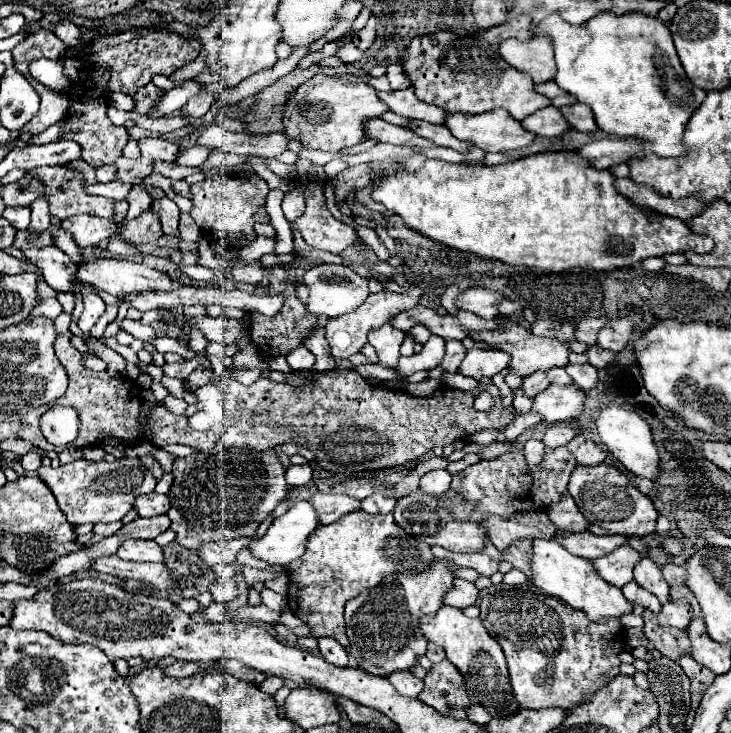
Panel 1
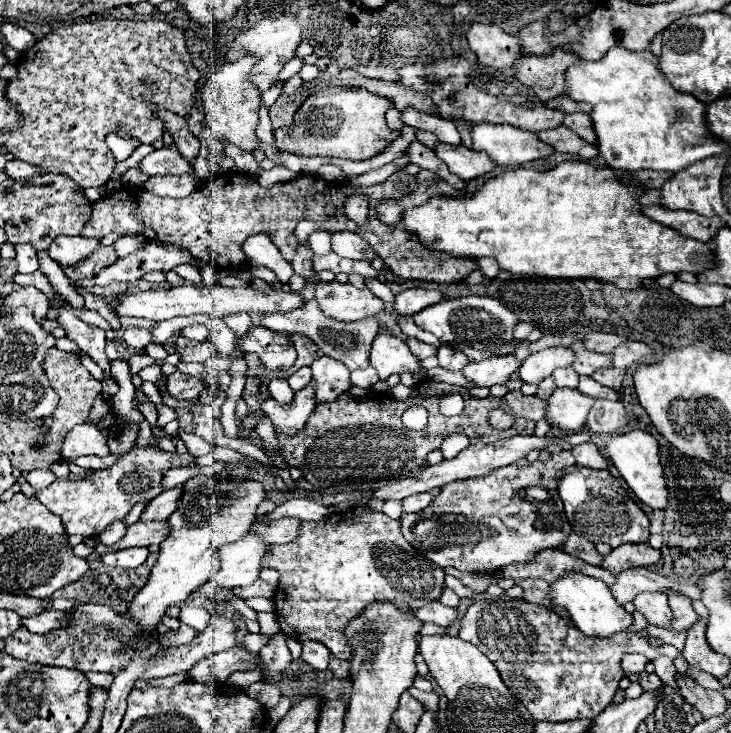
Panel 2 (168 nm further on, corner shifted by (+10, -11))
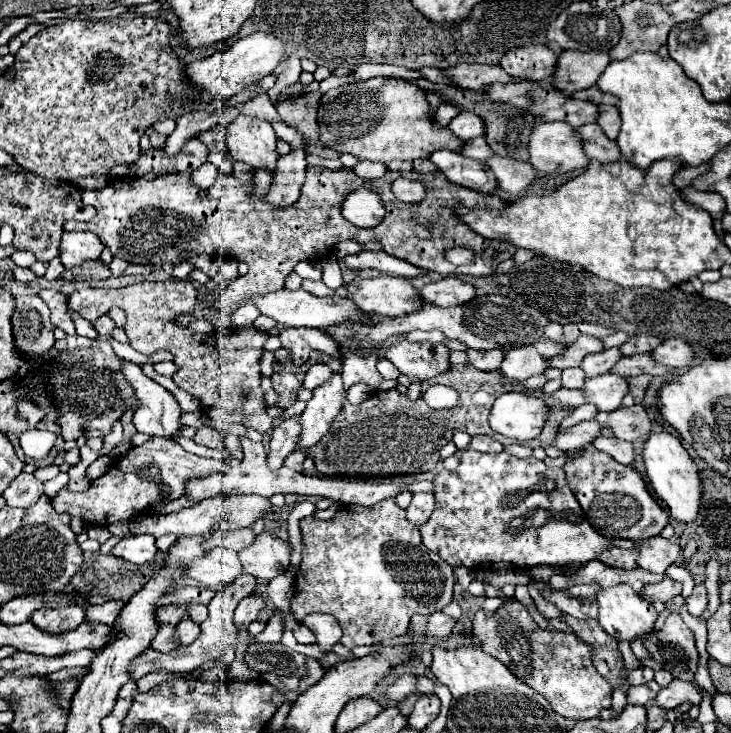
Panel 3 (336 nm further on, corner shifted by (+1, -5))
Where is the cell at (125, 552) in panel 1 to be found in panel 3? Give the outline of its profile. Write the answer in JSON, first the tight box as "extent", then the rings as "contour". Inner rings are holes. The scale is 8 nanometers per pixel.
{"extent":[111,536,157,564],"contour":[[[125,536],[115,544],[111,554],[125,558],[133,564],[145,564],[153,560],[157,554],[155,538],[153,536]]]}

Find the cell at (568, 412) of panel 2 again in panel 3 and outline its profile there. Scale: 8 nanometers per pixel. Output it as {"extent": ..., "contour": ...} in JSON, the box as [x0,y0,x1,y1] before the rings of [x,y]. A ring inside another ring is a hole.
{"extent":[583,374,629,412],"contour":[[[601,374],[587,380],[583,388],[587,400],[595,404],[601,412],[611,412],[621,406],[625,394],[629,394],[629,382],[619,374]]]}

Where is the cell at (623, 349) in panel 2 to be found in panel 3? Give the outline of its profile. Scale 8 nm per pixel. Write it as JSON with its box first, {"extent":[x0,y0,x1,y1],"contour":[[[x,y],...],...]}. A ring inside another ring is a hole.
{"extent":[651,338,697,368],"contour":[[[671,338],[671,340],[665,340],[663,346],[659,346],[659,350],[655,350],[651,356],[665,366],[689,368],[695,354],[697,354],[695,346],[691,346],[683,338]]]}

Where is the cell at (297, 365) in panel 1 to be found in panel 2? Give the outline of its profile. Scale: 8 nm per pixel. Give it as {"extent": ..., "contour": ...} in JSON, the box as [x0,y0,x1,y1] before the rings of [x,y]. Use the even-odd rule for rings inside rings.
{"extent":[288,368,312,390],"contour":[[[300,368],[300,370],[296,370],[296,372],[288,378],[288,384],[290,384],[292,390],[302,390],[310,380],[312,380],[310,368]]]}

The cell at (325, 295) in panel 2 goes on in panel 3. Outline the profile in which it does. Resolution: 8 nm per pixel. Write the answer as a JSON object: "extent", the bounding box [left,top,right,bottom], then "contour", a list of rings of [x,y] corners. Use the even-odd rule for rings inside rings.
{"extent":[347,276,423,318],"contour":[[[377,276],[371,280],[355,278],[347,284],[349,298],[369,314],[383,314],[389,318],[407,316],[421,310],[423,300],[419,290],[407,278]]]}

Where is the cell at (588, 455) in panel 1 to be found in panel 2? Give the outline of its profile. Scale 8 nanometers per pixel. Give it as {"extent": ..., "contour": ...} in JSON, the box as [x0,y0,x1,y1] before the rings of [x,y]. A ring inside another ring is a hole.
{"extent":[572,442,608,470],"contour":[[[592,442],[574,446],[574,448],[572,448],[572,456],[576,458],[576,464],[578,464],[578,466],[584,466],[584,468],[602,470],[602,468],[608,466],[606,458],[598,452],[598,448],[596,448]]]}

